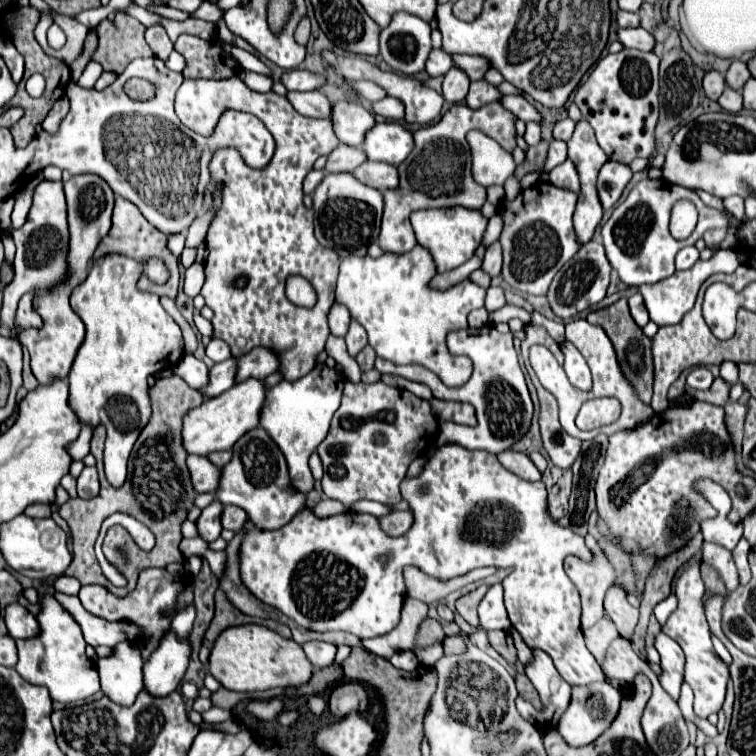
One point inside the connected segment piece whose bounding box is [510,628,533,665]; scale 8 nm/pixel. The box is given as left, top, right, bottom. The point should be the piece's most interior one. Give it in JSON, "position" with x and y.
{"position":[524,654]}

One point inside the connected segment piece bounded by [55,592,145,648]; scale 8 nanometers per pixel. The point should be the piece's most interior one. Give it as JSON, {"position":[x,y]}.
{"position":[97,632]}

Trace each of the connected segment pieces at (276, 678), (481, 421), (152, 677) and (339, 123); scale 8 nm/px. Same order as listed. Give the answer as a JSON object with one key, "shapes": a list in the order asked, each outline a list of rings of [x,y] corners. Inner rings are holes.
{"shapes":[[[[245,624],[231,626],[219,634],[209,654],[209,672],[227,690],[255,692],[301,686],[311,678],[313,668],[307,664],[307,656],[303,656],[303,648],[295,640],[287,640],[259,624]]],[[[518,318],[509,321],[510,332],[501,334],[495,326],[487,324],[483,328],[465,328],[465,330],[453,330],[447,334],[447,348],[453,356],[467,356],[473,362],[473,374],[471,378],[457,388],[447,388],[439,376],[435,376],[431,370],[427,370],[421,364],[393,364],[385,358],[377,358],[375,368],[381,374],[397,374],[401,378],[407,378],[411,382],[421,382],[431,388],[433,398],[439,400],[455,400],[455,402],[469,402],[477,412],[477,426],[457,426],[457,424],[443,424],[439,428],[439,444],[447,444],[447,440],[455,440],[455,444],[463,444],[463,448],[471,450],[487,450],[491,454],[499,454],[507,448],[511,448],[513,442],[517,442],[531,424],[533,416],[533,404],[525,386],[525,376],[519,366],[519,358],[514,348],[514,333],[524,329],[525,324]]],[[[167,632],[143,666],[143,684],[147,692],[157,698],[175,692],[189,666],[189,654],[191,646],[187,638],[177,640],[173,632]]],[[[339,100],[331,108],[331,122],[339,142],[347,146],[359,146],[363,142],[363,132],[375,124],[375,118],[361,104]]]]}

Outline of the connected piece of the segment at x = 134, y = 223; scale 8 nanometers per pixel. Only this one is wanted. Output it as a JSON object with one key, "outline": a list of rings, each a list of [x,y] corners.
{"outline":[[[115,196],[115,208],[113,208],[113,226],[109,230],[109,234],[99,242],[99,248],[95,250],[95,256],[93,260],[105,256],[105,254],[125,254],[125,256],[133,256],[135,260],[143,262],[143,260],[149,260],[149,258],[159,258],[165,262],[165,266],[169,268],[169,280],[161,286],[155,286],[153,292],[157,296],[169,296],[169,298],[175,298],[177,296],[177,288],[179,288],[179,260],[175,256],[171,256],[171,252],[167,252],[167,236],[163,232],[159,232],[155,226],[151,226],[145,216],[139,212],[139,208],[121,198],[121,196]]]}

